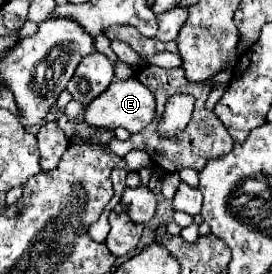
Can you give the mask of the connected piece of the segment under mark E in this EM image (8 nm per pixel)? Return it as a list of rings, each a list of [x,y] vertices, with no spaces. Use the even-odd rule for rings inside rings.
[[[137,77],[129,79],[115,79],[109,89],[105,89],[95,101],[89,103],[85,109],[85,121],[93,127],[105,127],[105,129],[117,129],[123,127],[129,133],[143,131],[151,121],[155,119],[155,97],[153,93],[139,83]]]

